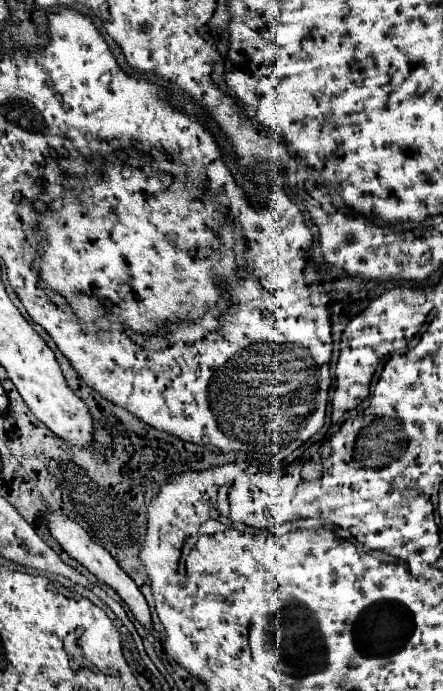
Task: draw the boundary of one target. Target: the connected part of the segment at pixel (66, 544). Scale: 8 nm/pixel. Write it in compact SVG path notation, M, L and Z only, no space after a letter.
M48 510L46 516L48 516L48 528L50 528L52 536L60 542L60 546L62 546L72 558L76 558L82 566L86 566L98 580L102 580L102 582L106 582L108 586L112 586L112 588L120 594L120 598L128 604L128 608L130 608L130 612L134 614L134 618L150 632L150 630L152 630L150 608L148 608L148 604L146 604L146 600L144 600L140 588L134 584L134 580L116 564L116 560L114 560L104 548L100 548L96 542L92 542L92 538L88 536L88 532L84 532L78 522L66 518L64 514L56 514L56 512L52 512L52 510Z

